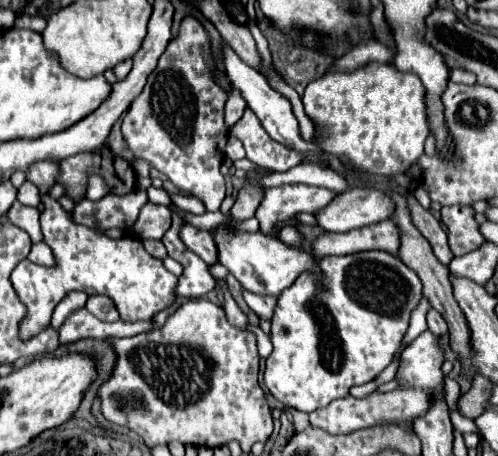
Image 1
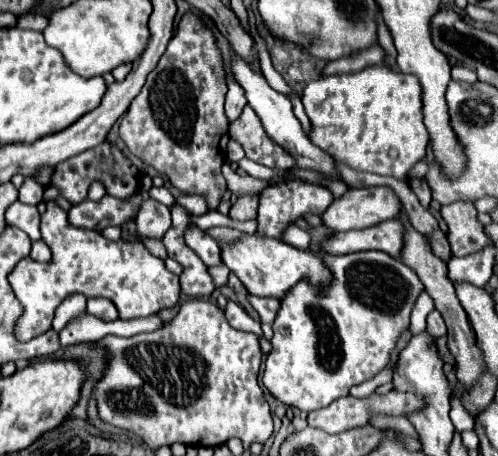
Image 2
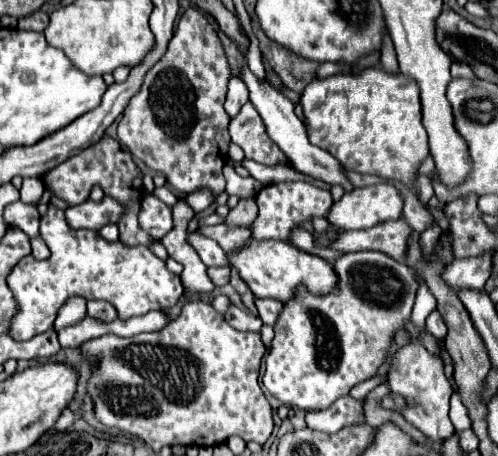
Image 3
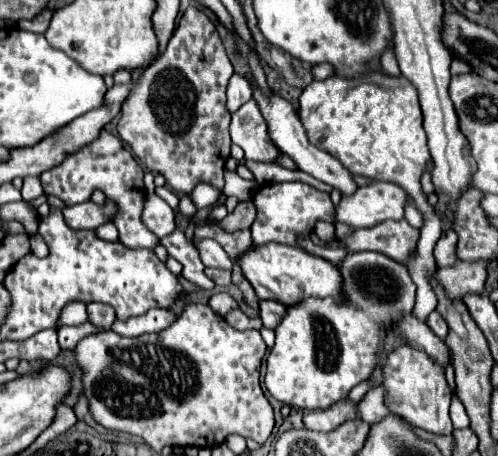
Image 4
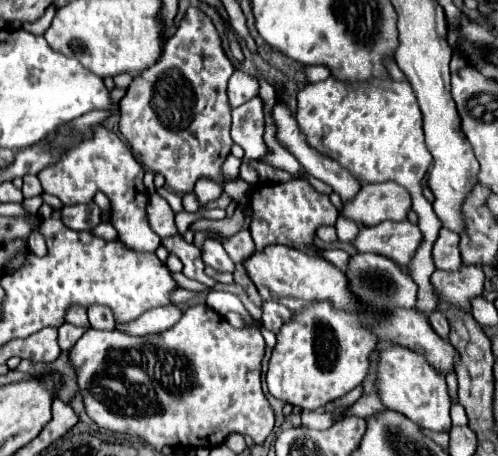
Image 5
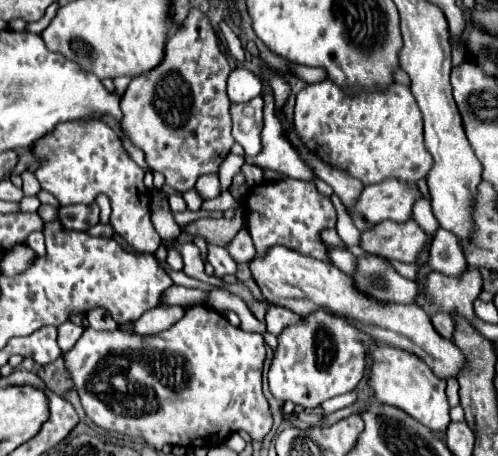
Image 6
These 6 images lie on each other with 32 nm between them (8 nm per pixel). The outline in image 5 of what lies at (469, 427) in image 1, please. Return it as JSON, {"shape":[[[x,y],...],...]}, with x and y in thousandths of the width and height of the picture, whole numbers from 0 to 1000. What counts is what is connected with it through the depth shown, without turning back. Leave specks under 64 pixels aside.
{"shape":[[[916,882],[904,895],[904,914],[910,932],[938,932],[940,917],[936,912],[932,893]]]}

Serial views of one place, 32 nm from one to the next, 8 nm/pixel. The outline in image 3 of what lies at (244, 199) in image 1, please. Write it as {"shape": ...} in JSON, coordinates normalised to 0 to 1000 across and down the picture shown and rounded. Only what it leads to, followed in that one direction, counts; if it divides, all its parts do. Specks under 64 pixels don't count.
{"shape":[[[510,434],[482,439],[478,452],[458,465],[450,491],[454,491],[458,500],[498,500],[498,496],[510,487],[514,465],[518,465],[518,456],[514,456]]]}

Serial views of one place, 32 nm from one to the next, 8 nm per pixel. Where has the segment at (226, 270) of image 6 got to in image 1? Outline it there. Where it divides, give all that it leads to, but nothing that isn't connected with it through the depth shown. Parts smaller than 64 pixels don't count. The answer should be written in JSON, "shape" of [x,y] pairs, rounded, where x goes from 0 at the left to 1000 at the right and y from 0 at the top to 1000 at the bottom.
{"shape":[[[369,491],[365,504],[361,504],[361,522],[418,583],[438,579],[438,539],[434,539],[434,531],[430,531],[430,522],[426,522],[422,509],[402,504],[402,500],[386,496],[386,491]]]}

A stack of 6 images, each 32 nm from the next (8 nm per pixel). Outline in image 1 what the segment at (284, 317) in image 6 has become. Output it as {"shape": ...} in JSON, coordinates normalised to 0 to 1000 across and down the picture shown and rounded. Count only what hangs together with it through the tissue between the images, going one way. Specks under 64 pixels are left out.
{"shape":[[[490,640],[490,658],[494,658],[494,667],[526,697],[526,702],[546,702],[546,693],[550,693],[550,675],[554,675],[554,667],[558,667],[558,658],[554,654],[546,654],[546,649],[518,649],[518,645],[506,645],[506,640]]]}

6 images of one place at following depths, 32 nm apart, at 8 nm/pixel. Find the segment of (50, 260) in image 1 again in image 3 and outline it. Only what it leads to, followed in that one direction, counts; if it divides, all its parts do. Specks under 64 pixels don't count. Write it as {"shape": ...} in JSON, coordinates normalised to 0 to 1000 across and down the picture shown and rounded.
{"shape":[[[76,518],[76,522],[64,522],[64,561],[76,566],[76,570],[88,570],[100,561],[100,548],[96,539],[88,535],[88,526]]]}

